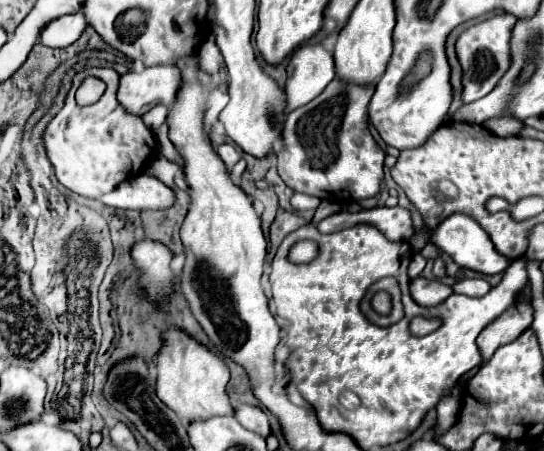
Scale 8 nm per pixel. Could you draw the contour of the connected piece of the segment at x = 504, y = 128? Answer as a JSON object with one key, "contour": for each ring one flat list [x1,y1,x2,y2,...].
{"contour":[[511,115,489,119,484,125,489,131,499,137,513,137,513,135,519,135,521,129,525,127,523,121,511,117]]}

